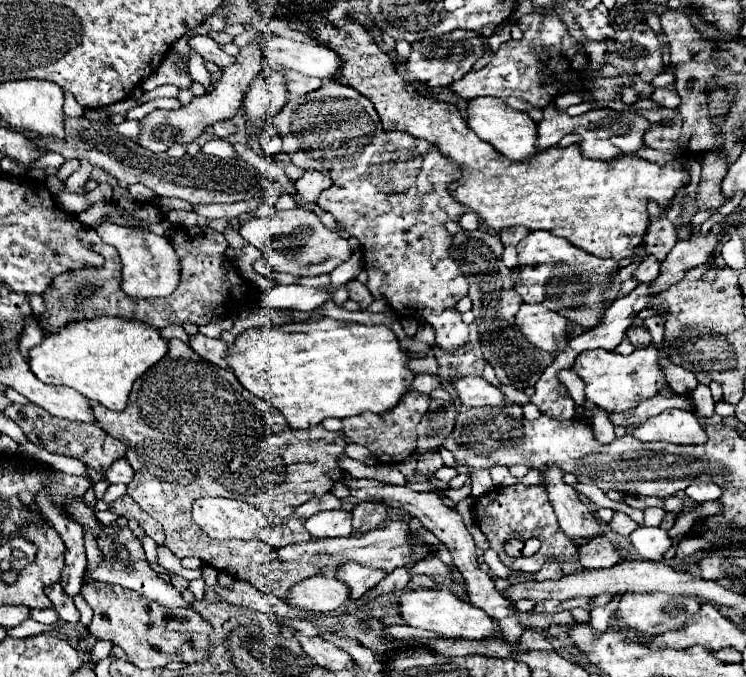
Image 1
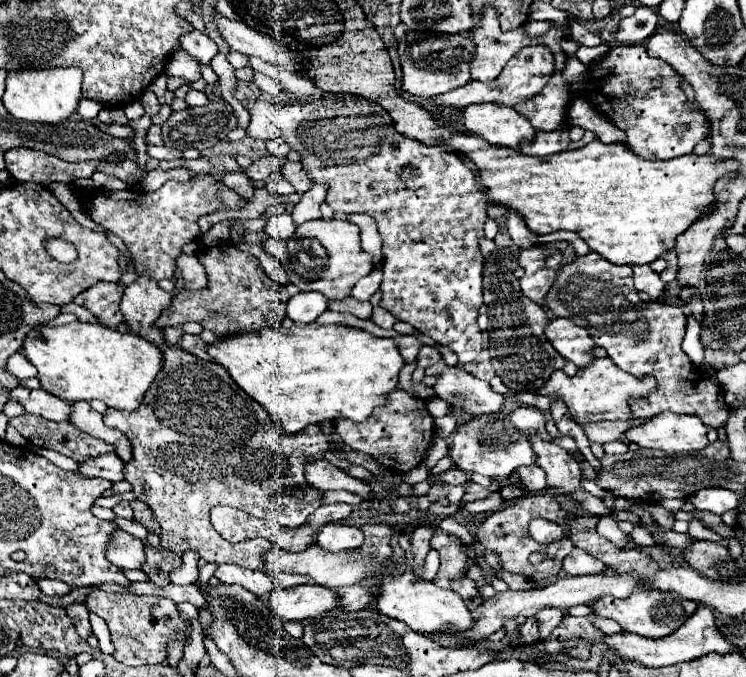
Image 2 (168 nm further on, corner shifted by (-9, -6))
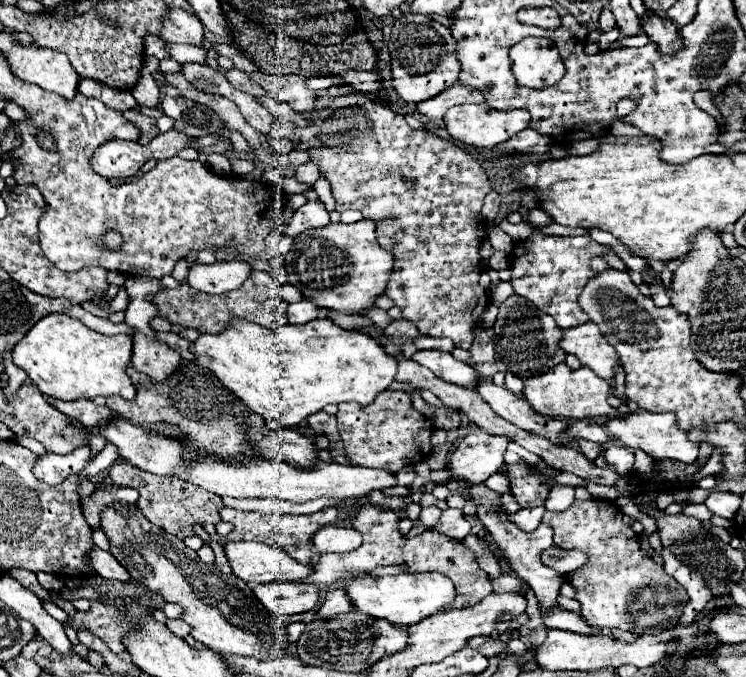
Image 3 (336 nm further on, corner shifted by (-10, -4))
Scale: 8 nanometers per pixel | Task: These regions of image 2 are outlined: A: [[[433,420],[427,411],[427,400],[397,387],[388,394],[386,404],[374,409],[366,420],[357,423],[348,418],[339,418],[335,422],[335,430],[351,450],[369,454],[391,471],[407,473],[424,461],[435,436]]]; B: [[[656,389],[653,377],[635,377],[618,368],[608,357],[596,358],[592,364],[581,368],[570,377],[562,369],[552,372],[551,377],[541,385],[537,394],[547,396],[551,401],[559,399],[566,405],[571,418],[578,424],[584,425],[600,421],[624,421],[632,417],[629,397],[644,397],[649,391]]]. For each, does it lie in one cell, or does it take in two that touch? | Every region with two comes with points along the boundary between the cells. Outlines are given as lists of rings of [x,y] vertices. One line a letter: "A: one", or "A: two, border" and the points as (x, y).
A: one
B: one

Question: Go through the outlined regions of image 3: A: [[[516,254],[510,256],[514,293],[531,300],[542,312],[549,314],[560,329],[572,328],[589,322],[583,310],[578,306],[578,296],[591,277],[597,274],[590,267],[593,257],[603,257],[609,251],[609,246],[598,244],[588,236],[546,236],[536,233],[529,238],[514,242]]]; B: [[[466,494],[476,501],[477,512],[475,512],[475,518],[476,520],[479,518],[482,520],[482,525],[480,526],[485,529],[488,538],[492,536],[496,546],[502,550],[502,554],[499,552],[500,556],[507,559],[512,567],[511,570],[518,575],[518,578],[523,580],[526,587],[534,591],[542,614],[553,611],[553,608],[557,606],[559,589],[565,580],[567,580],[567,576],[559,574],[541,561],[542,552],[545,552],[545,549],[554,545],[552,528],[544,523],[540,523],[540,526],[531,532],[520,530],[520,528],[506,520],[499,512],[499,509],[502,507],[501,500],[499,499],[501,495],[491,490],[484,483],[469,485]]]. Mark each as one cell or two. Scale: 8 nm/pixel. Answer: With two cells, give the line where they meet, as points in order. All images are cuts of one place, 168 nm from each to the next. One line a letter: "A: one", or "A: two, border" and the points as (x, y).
A: one
B: one

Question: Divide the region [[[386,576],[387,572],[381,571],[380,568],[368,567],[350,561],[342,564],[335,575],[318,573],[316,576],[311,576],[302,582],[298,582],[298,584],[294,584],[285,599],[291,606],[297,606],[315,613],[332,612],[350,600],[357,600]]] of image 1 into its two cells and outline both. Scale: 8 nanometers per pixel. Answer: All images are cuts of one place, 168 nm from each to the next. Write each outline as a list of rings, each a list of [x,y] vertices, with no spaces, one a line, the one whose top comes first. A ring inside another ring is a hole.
[[[350,561],[342,564],[335,573],[338,580],[344,582],[350,590],[351,600],[357,600],[365,592],[374,588],[380,580],[387,576],[387,572],[380,568],[368,567],[357,562]]]
[[[318,573],[294,584],[286,596],[291,606],[315,613],[327,613],[351,600],[350,590],[335,575]]]

